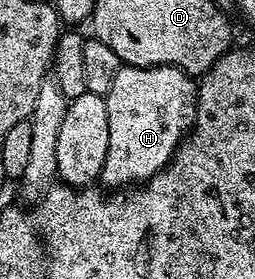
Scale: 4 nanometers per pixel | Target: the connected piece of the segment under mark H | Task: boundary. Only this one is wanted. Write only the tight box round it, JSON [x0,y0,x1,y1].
[100,66,198,189]

